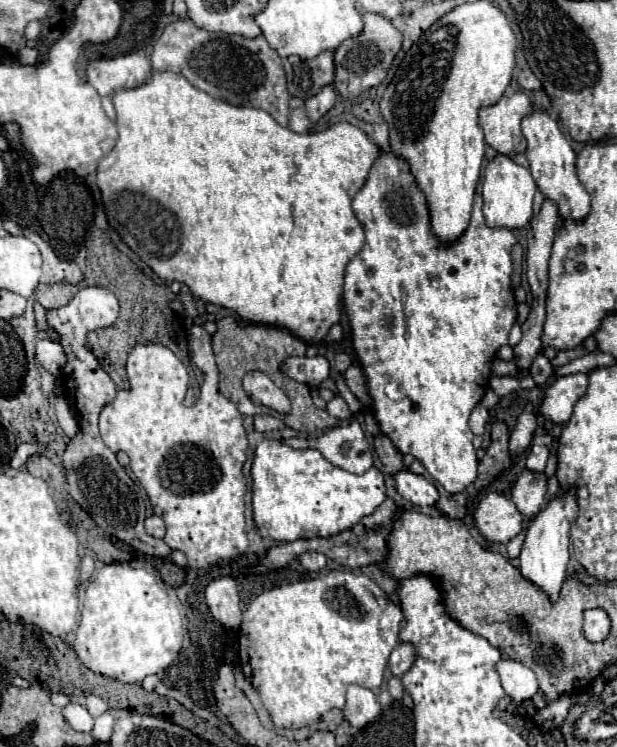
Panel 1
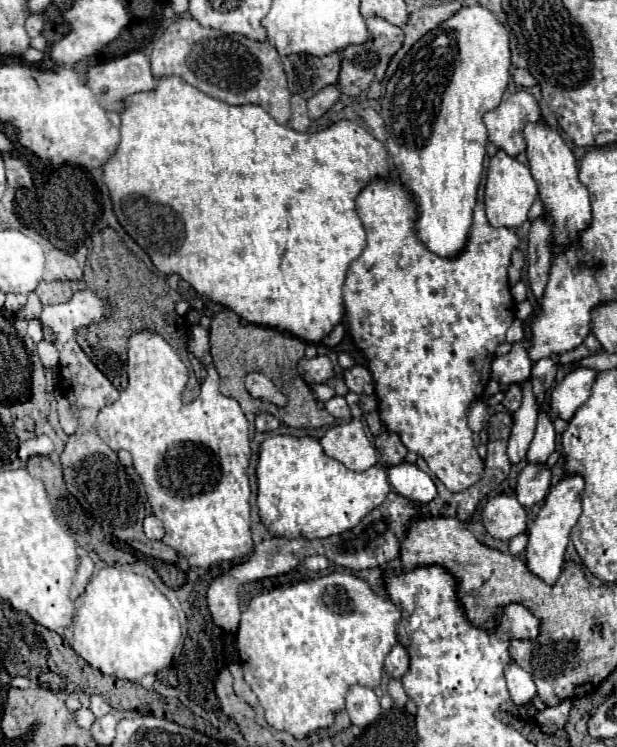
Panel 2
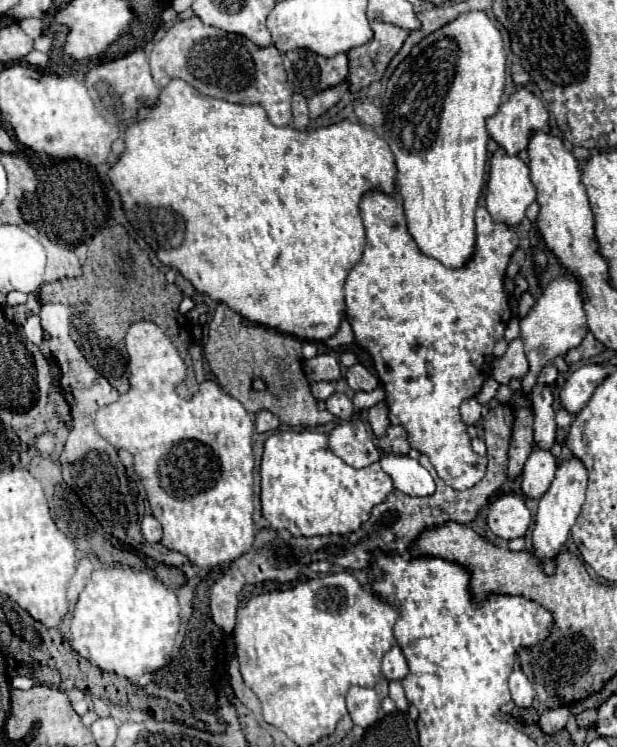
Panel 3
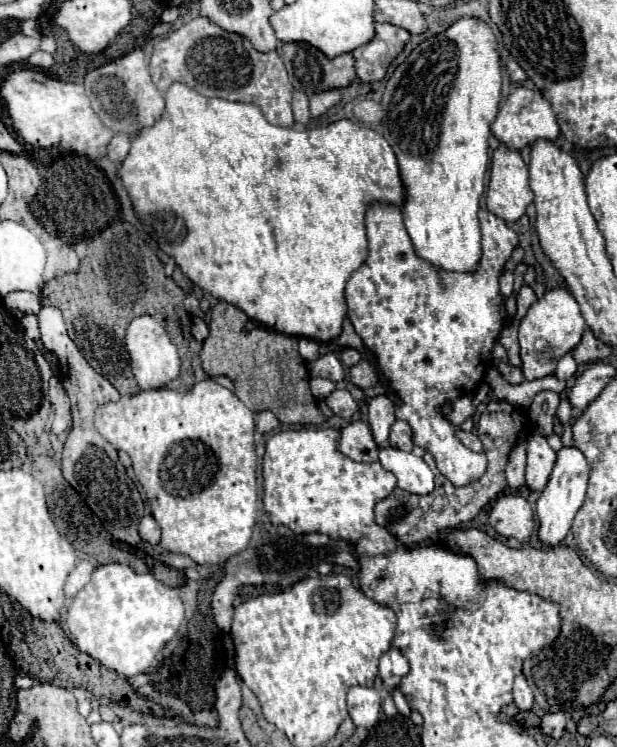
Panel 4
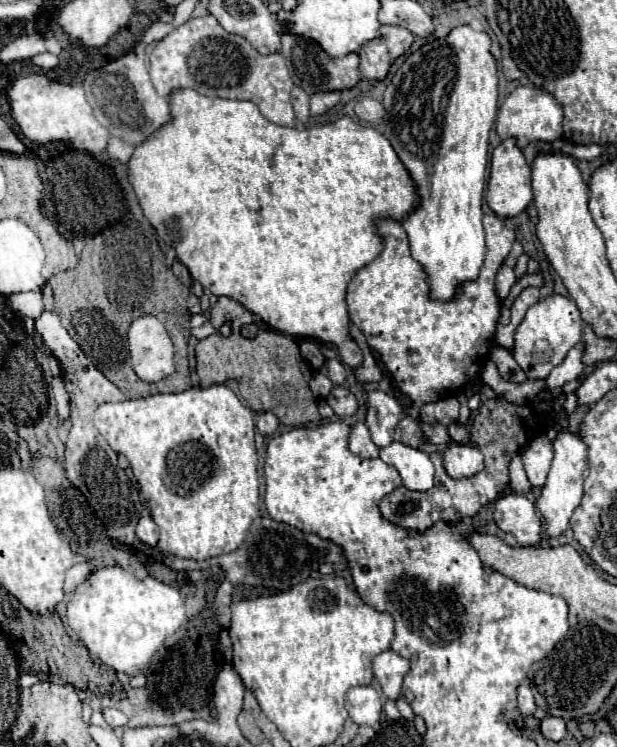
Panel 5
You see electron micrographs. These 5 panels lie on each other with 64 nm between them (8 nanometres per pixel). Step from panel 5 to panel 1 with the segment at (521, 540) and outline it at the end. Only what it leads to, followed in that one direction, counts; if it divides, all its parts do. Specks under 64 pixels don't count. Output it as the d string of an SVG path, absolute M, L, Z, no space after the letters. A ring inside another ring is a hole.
M486 494L476 512L474 512L474 520L476 526L480 528L480 532L486 536L486 540L490 542L508 542L512 540L516 534L522 532L522 524L524 524L524 516L518 512L516 504L500 494Z

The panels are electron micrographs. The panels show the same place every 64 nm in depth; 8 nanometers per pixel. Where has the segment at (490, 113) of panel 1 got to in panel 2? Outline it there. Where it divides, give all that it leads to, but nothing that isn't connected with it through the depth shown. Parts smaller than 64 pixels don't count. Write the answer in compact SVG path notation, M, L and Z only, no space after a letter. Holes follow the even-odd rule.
M526 90L514 92L510 98L502 100L496 110L484 114L488 140L502 148L508 156L518 156L520 152L526 150L522 130L528 122L540 120L542 120L540 106L536 98Z

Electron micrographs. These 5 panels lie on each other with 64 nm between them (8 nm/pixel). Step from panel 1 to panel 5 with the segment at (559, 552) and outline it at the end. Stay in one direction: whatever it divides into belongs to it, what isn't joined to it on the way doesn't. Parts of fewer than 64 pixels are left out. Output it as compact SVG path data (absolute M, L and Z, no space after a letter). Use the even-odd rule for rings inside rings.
M558 432L558 436L552 440L552 448L554 448L554 460L552 460L552 468L548 472L548 480L542 488L542 494L538 498L538 510L542 512L546 524L548 524L548 534L550 536L560 536L570 522L572 512L578 508L580 500L582 500L582 482L588 476L588 448L582 440L580 434L574 432Z

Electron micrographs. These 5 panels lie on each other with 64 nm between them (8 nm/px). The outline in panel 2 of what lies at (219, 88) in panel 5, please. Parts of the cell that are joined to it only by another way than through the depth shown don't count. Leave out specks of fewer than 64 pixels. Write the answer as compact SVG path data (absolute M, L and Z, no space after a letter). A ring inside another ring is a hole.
M194 18L172 22L156 40L152 54L152 76L180 76L204 94L228 104L258 104L278 124L290 120L290 90L280 56L268 42L256 42L240 34L224 34L214 28L200 26Z

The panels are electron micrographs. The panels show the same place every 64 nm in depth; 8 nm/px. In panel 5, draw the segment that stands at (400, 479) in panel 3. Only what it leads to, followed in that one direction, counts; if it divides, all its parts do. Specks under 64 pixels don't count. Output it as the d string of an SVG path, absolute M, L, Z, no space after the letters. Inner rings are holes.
M392 442L386 448L380 448L380 458L400 472L402 484L406 488L422 492L432 488L434 466L424 450L412 448L402 442Z

